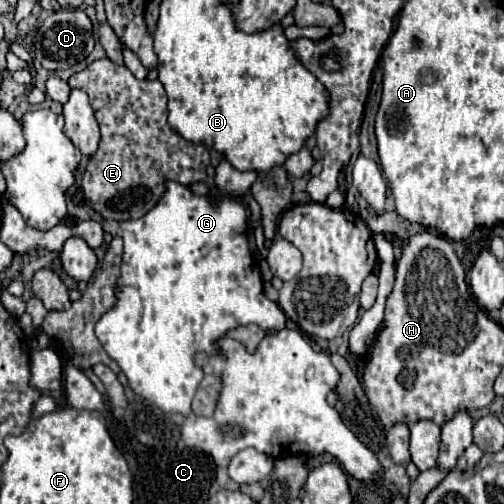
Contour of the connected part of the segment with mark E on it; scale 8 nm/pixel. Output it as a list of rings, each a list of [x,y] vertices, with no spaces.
[[[108,58],[94,60],[86,66],[86,70],[74,74],[68,84],[72,88],[80,88],[88,94],[92,108],[96,110],[96,120],[100,124],[102,140],[98,144],[96,154],[90,156],[88,166],[82,176],[82,192],[86,204],[102,214],[106,220],[126,220],[144,216],[162,196],[164,180],[176,180],[180,184],[202,182],[206,180],[206,168],[210,164],[210,156],[204,144],[184,140],[176,130],[168,126],[168,96],[160,80],[136,80],[126,66],[114,64]]]

